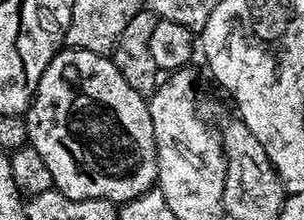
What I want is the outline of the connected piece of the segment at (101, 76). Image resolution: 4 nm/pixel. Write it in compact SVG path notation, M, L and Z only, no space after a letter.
M69 47L57 52L55 58L50 62L50 66L46 66L46 70L38 82L36 95L32 98L32 104L28 108L26 119L28 122L28 144L34 150L38 150L38 154L42 154L42 162L46 162L46 167L50 169L55 191L62 193L63 196L83 201L104 202L102 200L116 200L115 202L123 202L138 198L157 183L156 139L154 138L154 122L150 122L148 100L141 96L139 92L135 92L130 86L130 82L126 82L126 78L122 78L122 70L118 70L115 62L103 52L91 52L90 50Z

